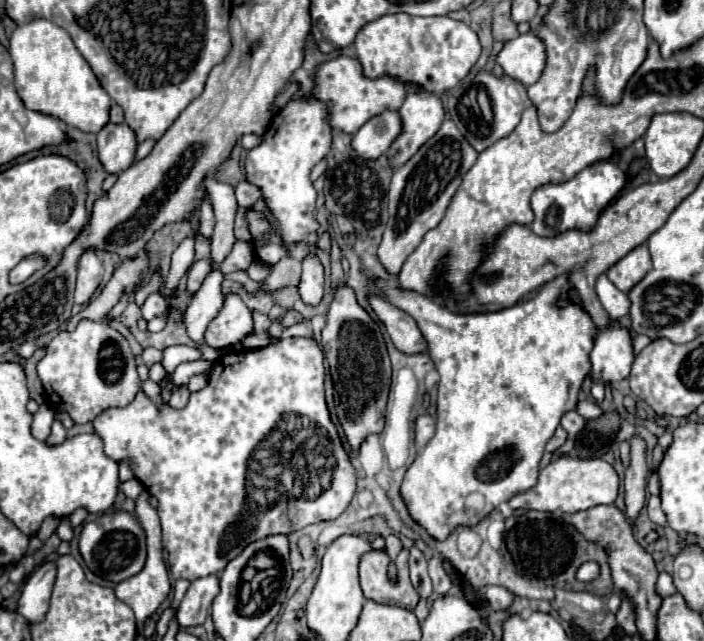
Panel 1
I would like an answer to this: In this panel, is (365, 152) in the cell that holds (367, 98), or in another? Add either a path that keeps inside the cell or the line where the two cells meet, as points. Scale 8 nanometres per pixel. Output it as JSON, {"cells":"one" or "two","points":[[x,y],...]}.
{"cells":"two","points":[[353,135],[370,118],[378,116],[378,114],[382,114],[386,110],[398,111]]}

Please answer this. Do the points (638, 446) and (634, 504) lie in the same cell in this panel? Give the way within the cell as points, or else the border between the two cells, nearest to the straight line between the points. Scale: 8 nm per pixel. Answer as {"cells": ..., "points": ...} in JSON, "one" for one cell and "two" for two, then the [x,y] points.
{"cells":"one","points":[[635,483]]}

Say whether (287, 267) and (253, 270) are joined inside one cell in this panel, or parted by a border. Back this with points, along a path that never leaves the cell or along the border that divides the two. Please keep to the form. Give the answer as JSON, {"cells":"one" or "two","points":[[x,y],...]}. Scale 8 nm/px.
{"cells":"two","points":[[260,282],[262,282],[262,280],[267,278],[268,276],[270,276],[270,272],[272,272],[273,267]]}

